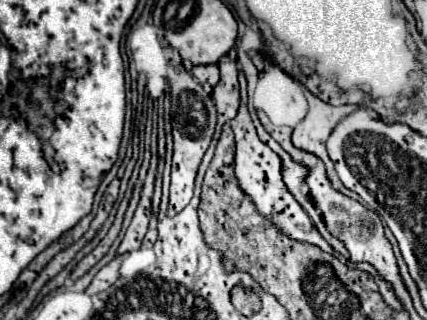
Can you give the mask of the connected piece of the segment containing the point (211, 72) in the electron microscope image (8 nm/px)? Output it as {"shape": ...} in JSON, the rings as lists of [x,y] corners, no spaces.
{"shape":[[[194,66],[192,74],[200,80],[200,82],[208,82],[210,86],[216,86],[220,82],[220,72],[218,66]]]}

